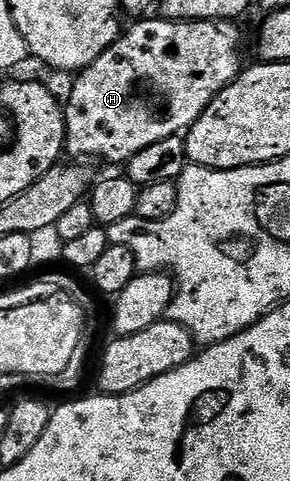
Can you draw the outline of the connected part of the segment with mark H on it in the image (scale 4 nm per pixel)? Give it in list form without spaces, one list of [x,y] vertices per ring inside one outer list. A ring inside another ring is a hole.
[[[150,18],[139,19],[137,22],[134,22],[131,28],[129,25],[119,35],[118,41],[112,46],[108,46],[108,50],[104,50],[104,54],[100,54],[100,58],[96,58],[96,62],[92,62],[87,68],[77,73],[75,80],[78,81],[75,82],[74,89],[70,92],[70,101],[65,101],[64,104],[64,115],[66,118],[64,152],[67,157],[82,158],[78,156],[91,156],[94,160],[107,160],[110,164],[125,165],[136,154],[140,154],[140,150],[145,150],[148,146],[155,145],[156,142],[164,142],[164,138],[182,136],[183,133],[197,122],[200,114],[204,114],[204,110],[210,103],[238,77],[238,73],[243,67],[243,64],[242,56],[238,53],[238,47],[242,44],[242,36],[238,33],[237,27],[239,25],[237,23],[228,20],[196,20],[193,22],[183,22],[181,20],[164,20],[161,18],[155,18],[155,20],[146,19]]]

